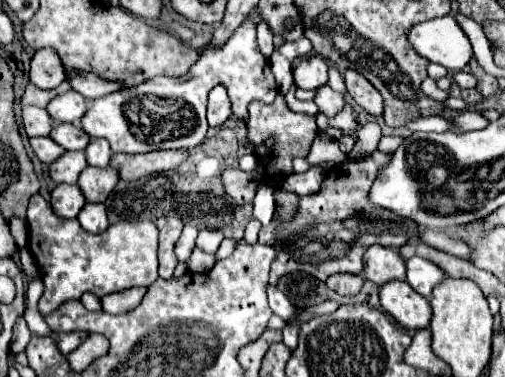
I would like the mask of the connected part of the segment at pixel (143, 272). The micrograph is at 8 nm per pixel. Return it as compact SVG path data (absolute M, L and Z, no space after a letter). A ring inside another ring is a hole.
M34 195L28 205L28 229L30 229L30 251L34 255L38 273L44 281L44 293L38 301L38 311L42 315L52 313L64 301L80 299L82 293L94 293L96 297L104 297L116 291L124 291L130 287L150 287L158 279L158 227L152 221L120 221L110 225L104 233L86 233L78 219L62 219L54 215L52 207L42 195Z

